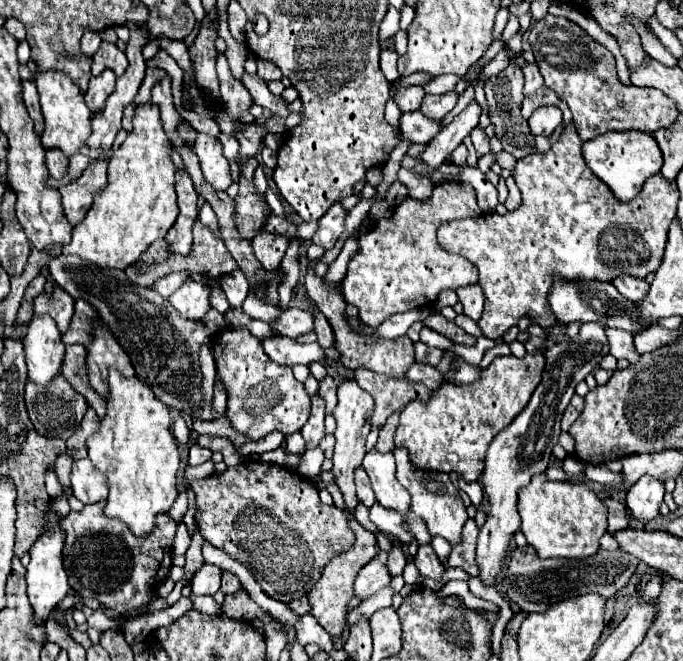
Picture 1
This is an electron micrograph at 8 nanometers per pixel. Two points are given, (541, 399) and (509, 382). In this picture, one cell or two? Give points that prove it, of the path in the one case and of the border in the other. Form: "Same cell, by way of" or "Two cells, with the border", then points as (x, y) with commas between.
Two cells, with the border (507, 426), (526, 408), (527, 401), (530, 401), (536, 386), (538, 386), (539, 381), (542, 379), (545, 357)

